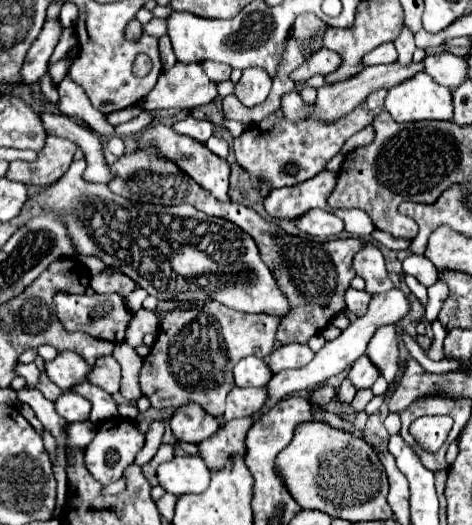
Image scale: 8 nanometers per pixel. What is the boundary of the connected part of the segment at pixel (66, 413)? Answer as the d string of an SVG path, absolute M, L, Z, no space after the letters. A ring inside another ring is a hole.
M64 392L56 400L56 410L68 422L80 422L80 420L88 420L90 402L86 398L82 398L82 396L74 394L74 392Z

